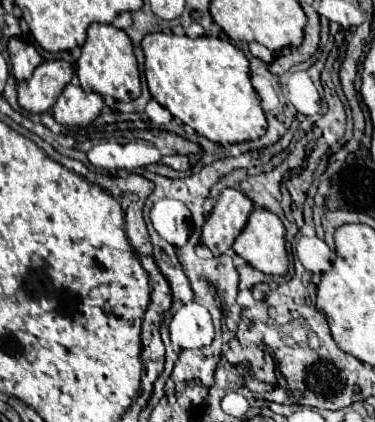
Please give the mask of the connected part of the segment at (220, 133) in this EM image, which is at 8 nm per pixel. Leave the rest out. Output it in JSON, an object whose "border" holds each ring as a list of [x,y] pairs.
{"border":[[[156,32],[142,40],[142,50],[146,56],[144,74],[154,100],[168,108],[174,118],[192,126],[200,136],[228,146],[258,140],[266,134],[268,122],[260,98],[250,84],[250,62],[228,40]]]}

